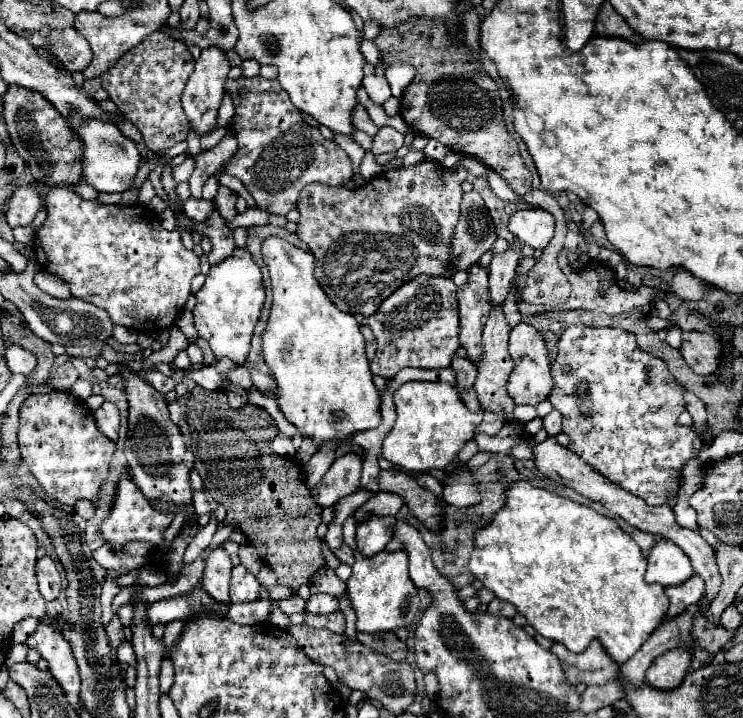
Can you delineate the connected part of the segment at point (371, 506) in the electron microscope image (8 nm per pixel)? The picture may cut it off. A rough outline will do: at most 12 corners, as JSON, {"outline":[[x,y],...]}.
{"outline":[[380,492],[364,502],[354,518],[396,516],[404,506],[398,494]]}

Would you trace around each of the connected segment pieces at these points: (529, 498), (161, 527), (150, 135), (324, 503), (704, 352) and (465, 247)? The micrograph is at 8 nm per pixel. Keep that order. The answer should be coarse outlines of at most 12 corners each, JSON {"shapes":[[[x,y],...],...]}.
{"shapes":[[[524,480],[470,572],[538,634],[616,664],[665,588],[614,520]],[[132,480],[118,482],[116,504],[102,524],[112,548],[152,544],[162,564],[162,536],[172,514],[152,508]],[[154,32],[100,76],[162,152],[188,136],[180,96],[194,58]],[[336,458],[318,484],[318,506],[332,508],[360,488],[362,460]],[[682,332],[686,364],[716,374],[722,344],[708,332]],[[476,190],[462,198],[452,234],[452,272],[468,270],[494,242]]]}

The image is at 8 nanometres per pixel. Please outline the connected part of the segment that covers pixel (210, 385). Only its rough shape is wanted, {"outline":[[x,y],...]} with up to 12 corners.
{"outline":[[216,364],[186,372],[200,388],[220,390],[224,386]]}

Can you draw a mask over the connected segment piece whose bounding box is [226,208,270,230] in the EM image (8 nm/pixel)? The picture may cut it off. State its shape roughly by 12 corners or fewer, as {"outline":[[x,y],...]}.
{"outline":[[248,208],[236,214],[228,228],[248,228],[266,224],[270,214],[260,208]]}

